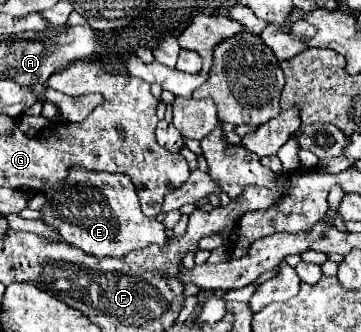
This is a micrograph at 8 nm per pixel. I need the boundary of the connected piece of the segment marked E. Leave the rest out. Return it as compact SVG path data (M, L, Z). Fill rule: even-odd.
M76 168L76 172L68 172L62 182L48 188L44 196L46 204L42 206L42 222L56 228L66 244L72 244L90 256L122 258L132 250L150 244L164 246L168 242L164 224L142 214L136 188L126 174Z

